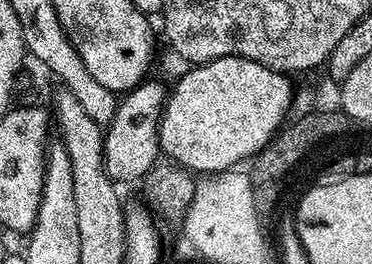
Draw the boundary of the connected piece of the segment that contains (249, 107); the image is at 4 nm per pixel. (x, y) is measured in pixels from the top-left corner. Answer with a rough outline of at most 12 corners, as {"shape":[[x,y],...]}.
{"shape":[[246,57],[172,86],[161,152],[197,175],[256,158],[295,85]]}

